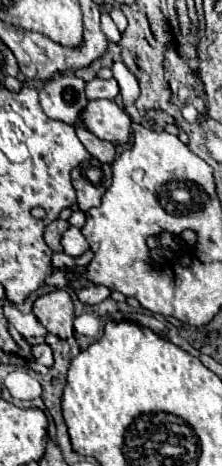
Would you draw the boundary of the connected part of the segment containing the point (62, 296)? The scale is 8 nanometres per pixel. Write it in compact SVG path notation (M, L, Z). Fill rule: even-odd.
M54 290L40 296L34 302L34 314L48 332L64 340L74 336L74 304L66 290Z

